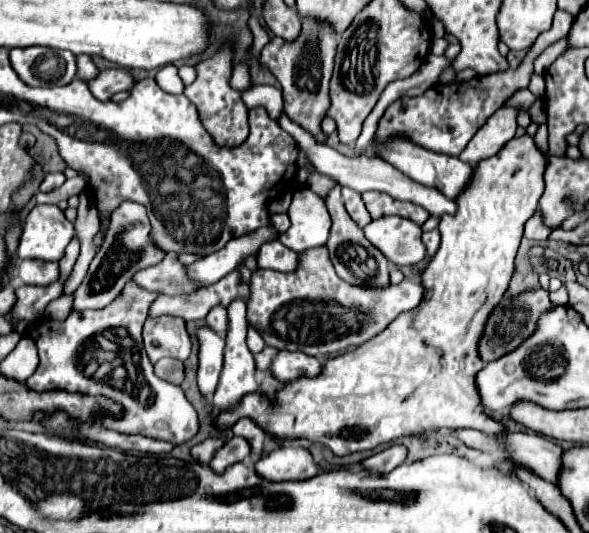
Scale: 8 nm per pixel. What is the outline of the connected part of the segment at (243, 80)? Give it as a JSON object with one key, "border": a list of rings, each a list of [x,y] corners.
{"border":[[[246,63],[238,65],[238,67],[232,71],[230,85],[232,85],[232,89],[236,89],[236,91],[246,91],[246,89],[252,87],[252,81],[250,81],[250,77],[248,77],[248,67],[246,67]]]}

